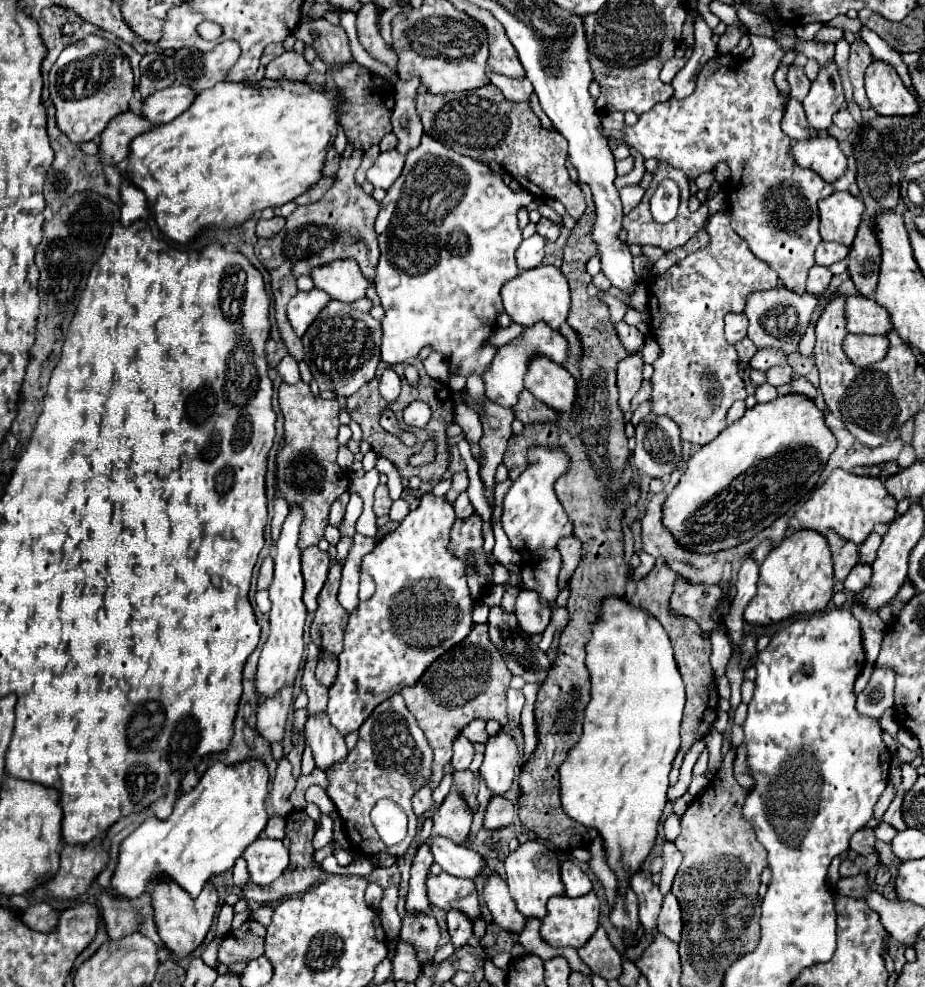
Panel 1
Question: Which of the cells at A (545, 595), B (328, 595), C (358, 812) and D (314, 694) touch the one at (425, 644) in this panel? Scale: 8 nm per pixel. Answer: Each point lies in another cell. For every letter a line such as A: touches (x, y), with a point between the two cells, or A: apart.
A: apart
B: touches (343, 635)
C: touches (375, 708)
D: touches (327, 700)

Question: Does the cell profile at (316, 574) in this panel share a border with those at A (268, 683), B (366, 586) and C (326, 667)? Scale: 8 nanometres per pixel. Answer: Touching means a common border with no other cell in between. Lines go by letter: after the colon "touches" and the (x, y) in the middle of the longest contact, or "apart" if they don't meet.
A: touches (303, 583)
B: apart
C: apart

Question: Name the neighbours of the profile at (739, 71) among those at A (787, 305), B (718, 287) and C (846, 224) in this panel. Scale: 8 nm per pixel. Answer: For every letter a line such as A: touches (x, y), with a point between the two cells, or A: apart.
A: touches (792, 289)
B: touches (751, 249)
C: touches (819, 214)

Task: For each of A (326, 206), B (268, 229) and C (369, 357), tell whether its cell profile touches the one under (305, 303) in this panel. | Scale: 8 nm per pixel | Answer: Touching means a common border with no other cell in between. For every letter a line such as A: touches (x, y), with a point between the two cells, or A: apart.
A: touches (288, 319)
B: apart
C: touches (316, 317)

